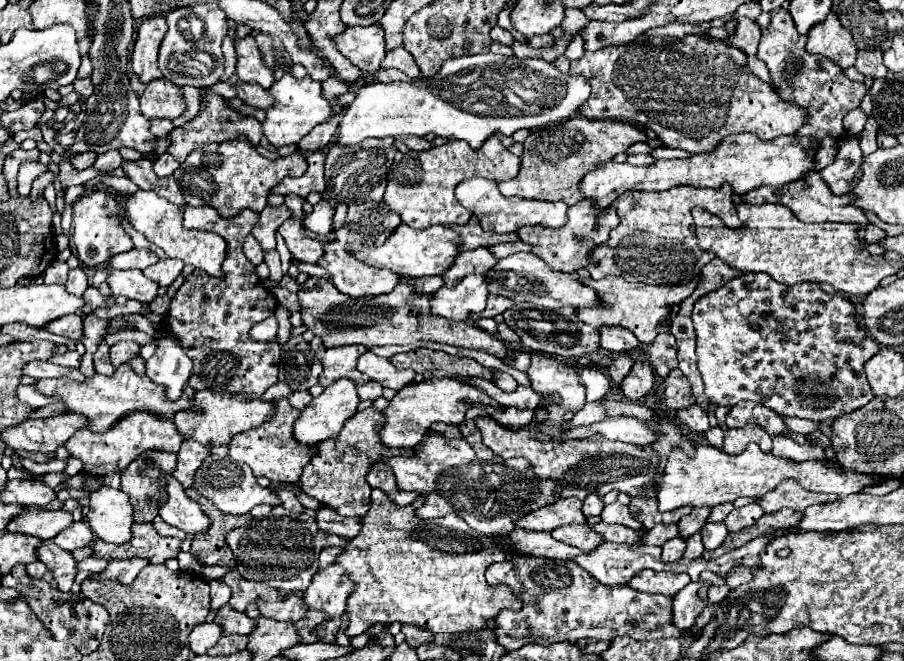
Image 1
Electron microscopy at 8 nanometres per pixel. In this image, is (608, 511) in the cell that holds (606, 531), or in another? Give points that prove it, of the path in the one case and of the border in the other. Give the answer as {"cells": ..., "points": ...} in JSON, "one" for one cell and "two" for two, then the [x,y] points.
{"cells":"two","points":[[602,521],[607,524],[620,524],[621,526],[632,528],[633,530],[642,531]]}

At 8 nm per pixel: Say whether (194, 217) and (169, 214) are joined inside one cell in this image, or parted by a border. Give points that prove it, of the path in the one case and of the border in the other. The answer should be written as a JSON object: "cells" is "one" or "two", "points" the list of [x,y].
{"cells":"two","points":[[183,211],[183,224],[185,228],[214,232],[222,236],[225,242],[228,242],[225,260]]}

